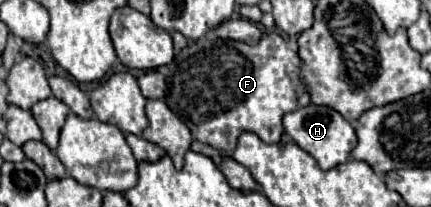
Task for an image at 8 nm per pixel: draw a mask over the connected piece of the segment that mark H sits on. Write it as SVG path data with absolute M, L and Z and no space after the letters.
M309 104L305 108L297 108L295 112L285 114L283 126L285 126L285 132L293 138L293 142L317 160L321 170L329 170L341 162L347 162L351 156L351 150L357 146L357 134L353 126L337 110L327 106Z

